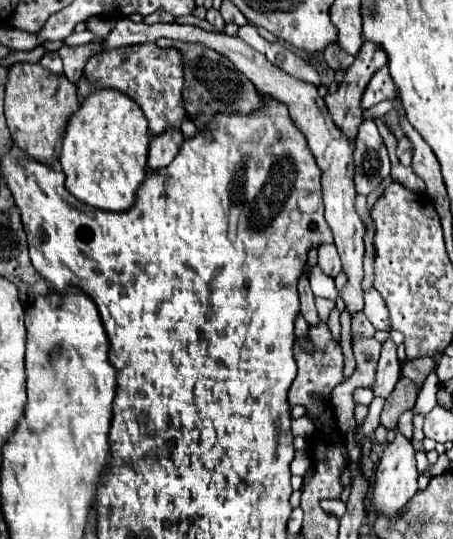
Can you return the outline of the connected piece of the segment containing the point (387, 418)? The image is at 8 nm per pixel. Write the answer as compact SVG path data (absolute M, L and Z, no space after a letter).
M404 375L398 379L394 391L390 393L390 397L386 399L384 411L382 411L382 425L386 429L394 429L394 425L398 423L398 417L404 411L410 411L418 399L418 391L420 387L414 387L412 379L406 379Z

